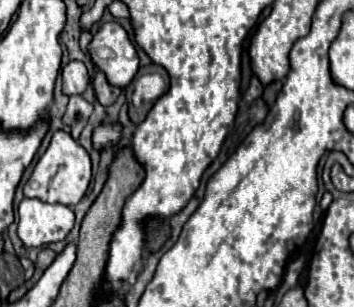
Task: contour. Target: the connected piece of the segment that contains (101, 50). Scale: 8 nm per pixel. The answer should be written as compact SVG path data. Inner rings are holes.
M104 24L90 42L90 54L94 64L108 76L108 82L114 86L128 86L128 82L138 72L138 54L136 46L126 34L126 30L116 24Z

